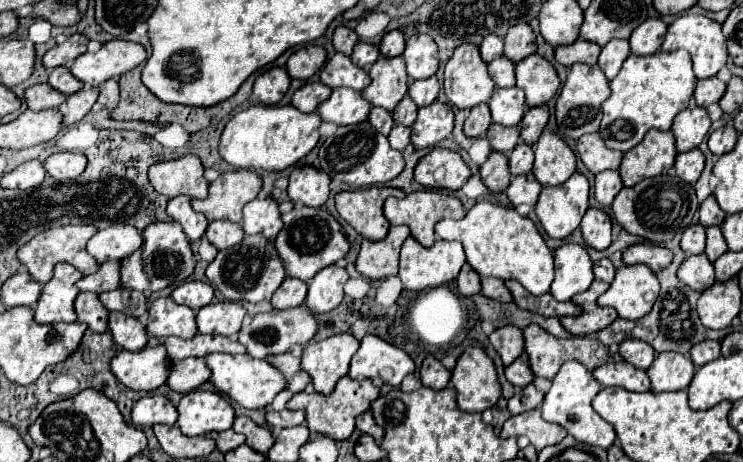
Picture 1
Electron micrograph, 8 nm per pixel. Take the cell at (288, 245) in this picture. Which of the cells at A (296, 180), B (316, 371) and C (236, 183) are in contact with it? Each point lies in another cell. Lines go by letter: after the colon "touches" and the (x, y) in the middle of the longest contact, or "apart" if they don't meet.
A: touches (308, 206)
B: apart
C: apart

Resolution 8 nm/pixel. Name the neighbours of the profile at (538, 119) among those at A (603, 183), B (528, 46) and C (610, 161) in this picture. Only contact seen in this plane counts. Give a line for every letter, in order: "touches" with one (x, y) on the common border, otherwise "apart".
A: apart
B: apart
C: apart

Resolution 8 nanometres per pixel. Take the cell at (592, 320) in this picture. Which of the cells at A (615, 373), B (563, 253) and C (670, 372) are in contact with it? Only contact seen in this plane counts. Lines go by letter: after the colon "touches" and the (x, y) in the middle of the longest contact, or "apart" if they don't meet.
A: apart
B: touches (583, 290)
C: apart

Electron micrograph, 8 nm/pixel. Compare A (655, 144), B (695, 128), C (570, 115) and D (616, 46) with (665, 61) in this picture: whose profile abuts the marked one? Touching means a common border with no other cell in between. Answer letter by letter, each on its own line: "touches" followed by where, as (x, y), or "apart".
A: touches (644, 135)
B: touches (678, 113)
C: touches (601, 106)
D: touches (621, 66)

